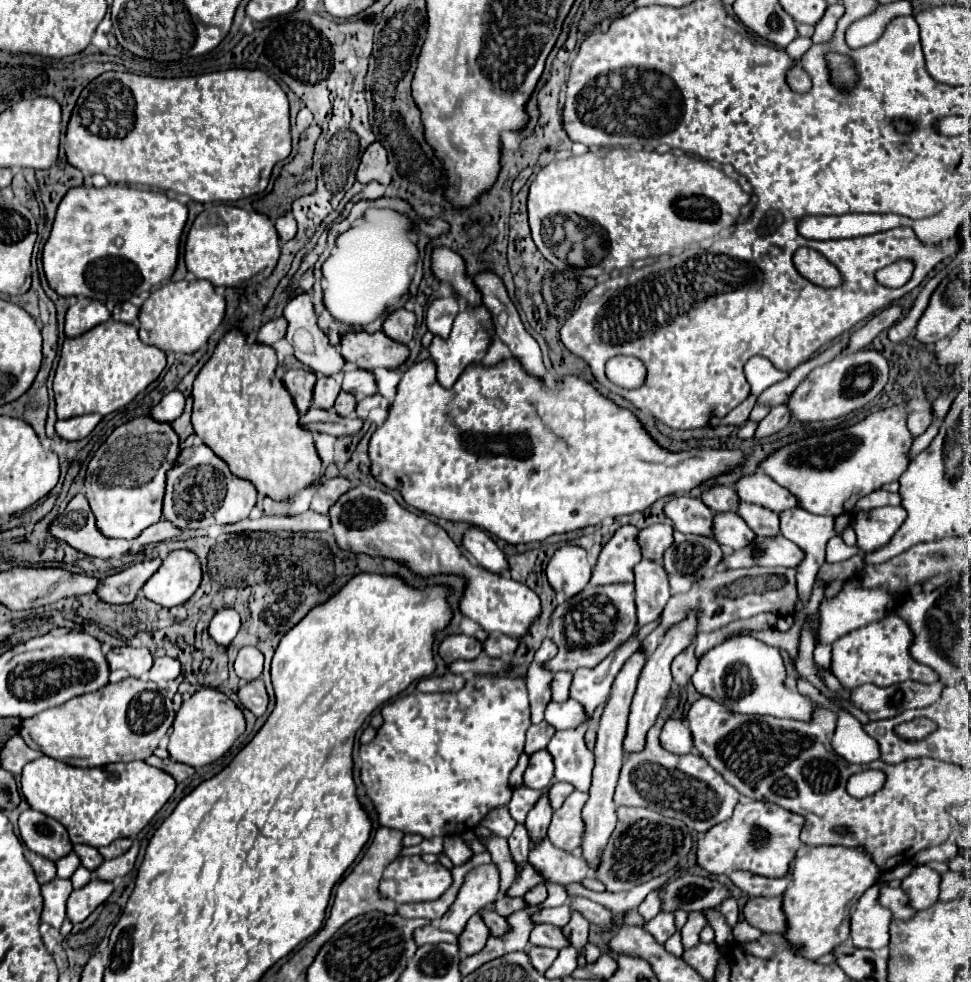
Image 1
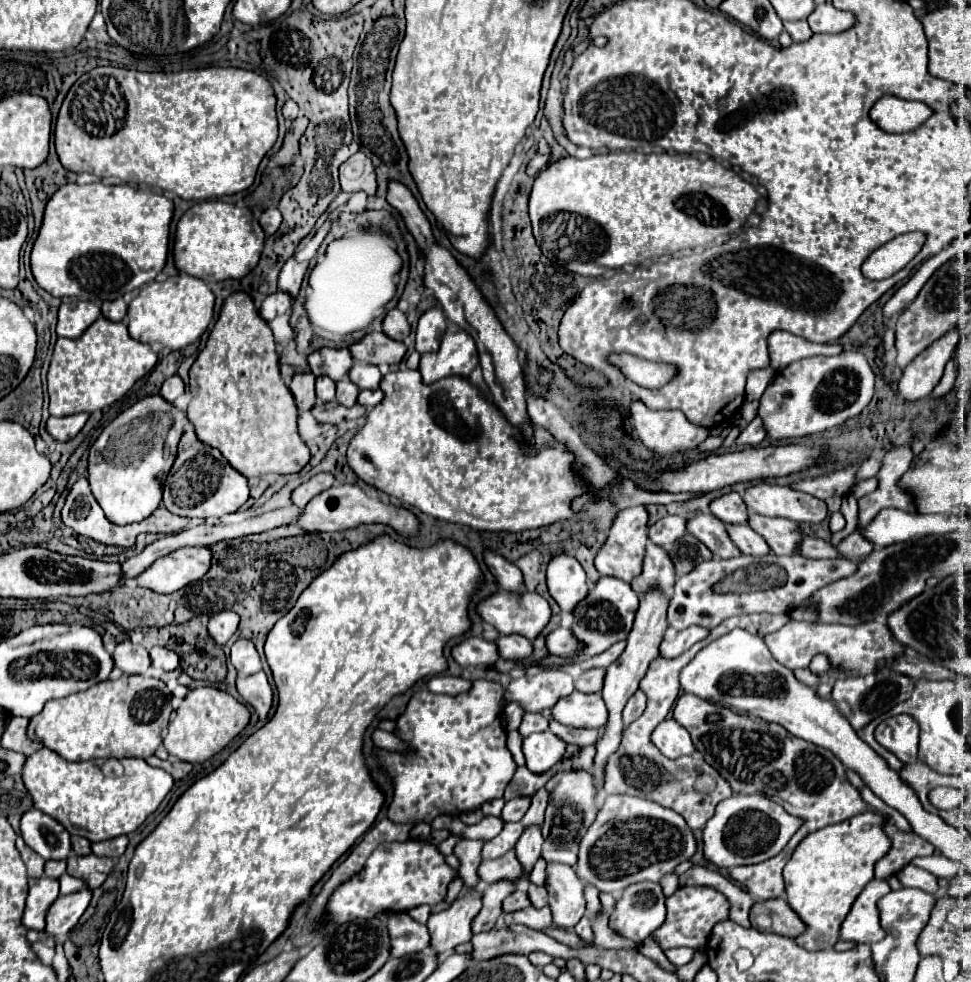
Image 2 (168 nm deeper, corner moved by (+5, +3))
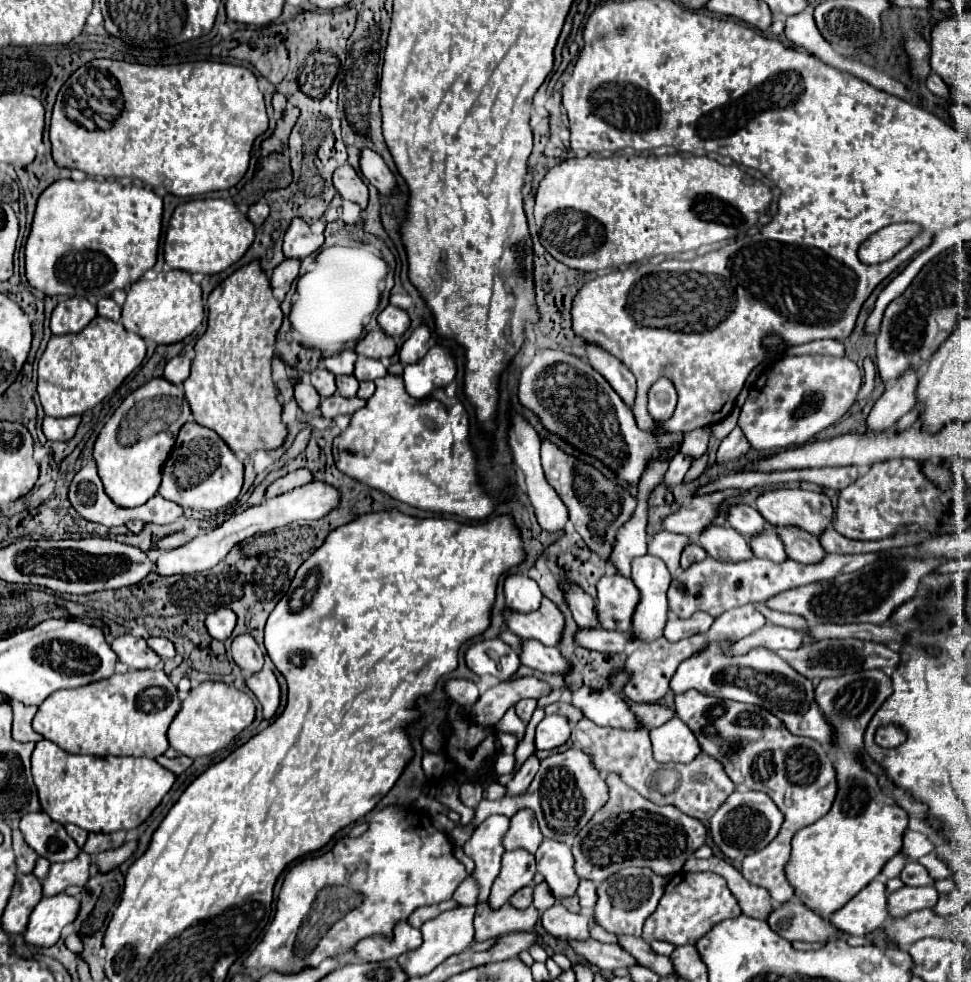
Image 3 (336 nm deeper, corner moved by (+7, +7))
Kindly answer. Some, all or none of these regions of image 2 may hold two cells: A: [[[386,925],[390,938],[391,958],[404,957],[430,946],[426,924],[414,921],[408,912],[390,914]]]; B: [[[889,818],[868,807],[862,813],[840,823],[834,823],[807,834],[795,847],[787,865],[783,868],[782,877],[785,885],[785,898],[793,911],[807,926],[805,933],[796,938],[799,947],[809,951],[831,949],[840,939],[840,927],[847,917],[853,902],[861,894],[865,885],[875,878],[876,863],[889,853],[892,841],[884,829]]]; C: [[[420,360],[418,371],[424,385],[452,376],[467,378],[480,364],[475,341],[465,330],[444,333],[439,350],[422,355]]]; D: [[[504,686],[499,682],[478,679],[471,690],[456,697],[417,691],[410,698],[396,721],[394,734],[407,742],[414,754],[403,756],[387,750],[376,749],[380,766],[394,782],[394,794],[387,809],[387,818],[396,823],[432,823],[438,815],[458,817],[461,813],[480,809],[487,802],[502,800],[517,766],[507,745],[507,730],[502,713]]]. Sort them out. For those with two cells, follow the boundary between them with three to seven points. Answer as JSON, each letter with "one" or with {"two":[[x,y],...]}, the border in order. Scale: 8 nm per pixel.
{"A":"one","B":"one","C":"one","D":"one"}

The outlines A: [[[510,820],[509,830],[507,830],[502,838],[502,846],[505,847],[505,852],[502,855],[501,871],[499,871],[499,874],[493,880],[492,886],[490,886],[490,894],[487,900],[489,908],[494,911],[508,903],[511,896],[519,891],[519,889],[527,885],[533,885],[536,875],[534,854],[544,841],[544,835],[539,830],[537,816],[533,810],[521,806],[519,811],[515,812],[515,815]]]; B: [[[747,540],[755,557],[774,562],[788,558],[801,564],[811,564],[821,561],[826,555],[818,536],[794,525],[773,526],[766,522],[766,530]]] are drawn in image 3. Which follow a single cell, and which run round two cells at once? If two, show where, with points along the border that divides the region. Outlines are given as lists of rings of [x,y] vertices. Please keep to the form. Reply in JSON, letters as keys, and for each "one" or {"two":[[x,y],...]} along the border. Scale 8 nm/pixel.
{"A":{"two":[[505,850],[521,847],[526,848],[533,854]]},"B":{"two":[[766,530],[771,529],[775,533],[788,557]]}}

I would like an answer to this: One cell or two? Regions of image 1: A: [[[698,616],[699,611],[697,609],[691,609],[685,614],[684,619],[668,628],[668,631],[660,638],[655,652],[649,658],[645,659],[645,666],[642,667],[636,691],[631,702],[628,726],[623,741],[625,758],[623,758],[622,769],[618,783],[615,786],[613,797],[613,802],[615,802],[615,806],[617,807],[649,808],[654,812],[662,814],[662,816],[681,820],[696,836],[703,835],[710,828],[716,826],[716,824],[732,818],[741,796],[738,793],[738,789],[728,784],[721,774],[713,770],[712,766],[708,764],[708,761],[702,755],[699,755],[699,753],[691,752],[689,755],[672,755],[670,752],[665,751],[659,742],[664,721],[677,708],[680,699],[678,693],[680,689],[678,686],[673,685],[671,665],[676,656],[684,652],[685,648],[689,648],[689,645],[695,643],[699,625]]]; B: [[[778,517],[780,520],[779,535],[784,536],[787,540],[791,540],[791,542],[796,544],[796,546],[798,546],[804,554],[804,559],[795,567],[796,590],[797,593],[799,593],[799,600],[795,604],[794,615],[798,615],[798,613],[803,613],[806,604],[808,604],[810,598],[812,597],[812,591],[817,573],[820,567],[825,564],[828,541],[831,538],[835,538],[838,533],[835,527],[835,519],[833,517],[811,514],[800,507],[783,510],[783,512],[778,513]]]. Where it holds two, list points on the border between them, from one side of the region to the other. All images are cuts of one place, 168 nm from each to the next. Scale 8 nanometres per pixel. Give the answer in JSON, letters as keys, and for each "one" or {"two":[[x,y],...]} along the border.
{"A":{"two":[[673,685],[665,699],[665,705],[644,736],[643,748],[638,752],[625,755]]},"B":"one"}

